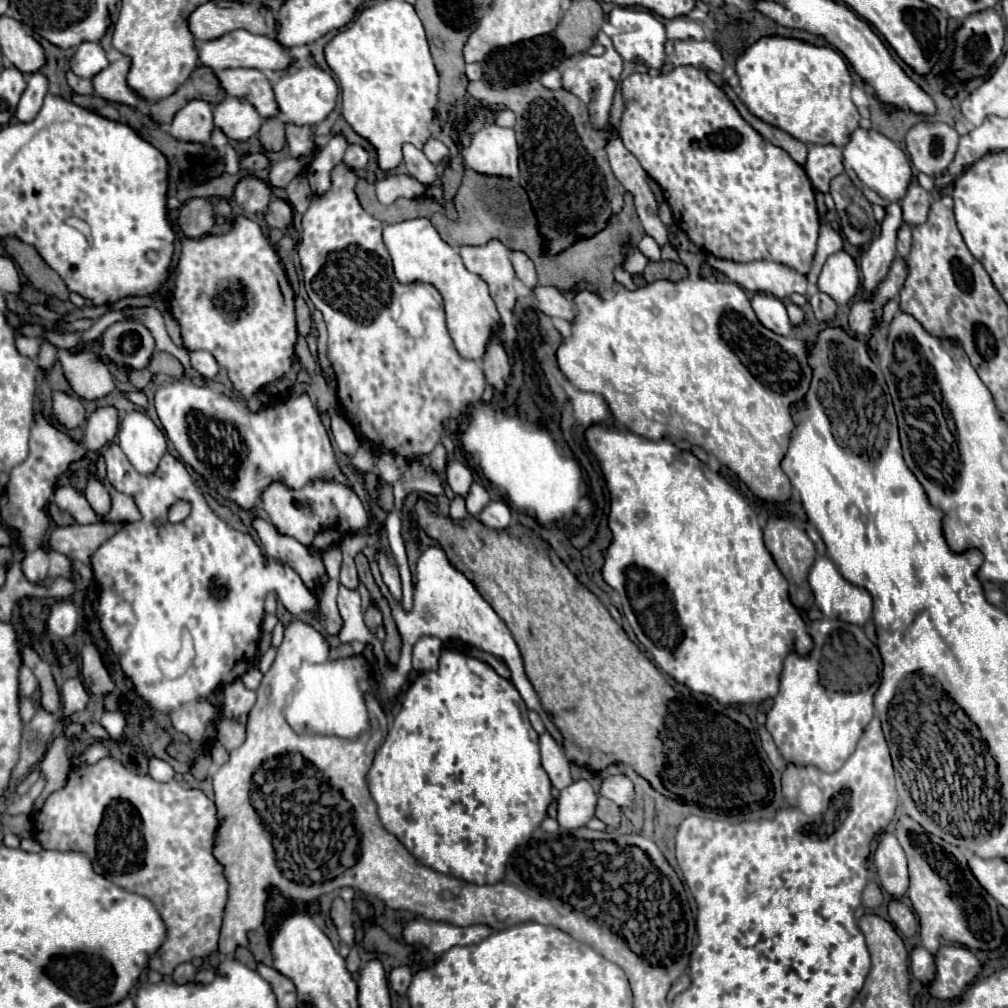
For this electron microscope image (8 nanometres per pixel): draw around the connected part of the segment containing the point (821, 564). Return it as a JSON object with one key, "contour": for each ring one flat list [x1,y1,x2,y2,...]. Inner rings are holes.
{"contour":[[826,556,816,558,814,566,810,568,808,582,810,582,810,588,814,592,816,606,820,608,820,612,824,616,838,618,838,620,858,624,858,626,864,626,872,618,872,596,864,588,858,588,858,586,850,584,848,580,844,580,830,558,826,558]]}

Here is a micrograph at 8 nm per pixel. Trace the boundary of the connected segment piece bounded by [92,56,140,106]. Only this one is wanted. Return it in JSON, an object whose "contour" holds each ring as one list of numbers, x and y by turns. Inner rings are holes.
{"contour":[[120,58,116,62,112,62,108,68,104,68,102,72,98,72,92,78,94,84,94,94,116,102,116,104,126,104,126,106,138,106,140,98,128,88,126,84,126,74,130,68,130,58]]}

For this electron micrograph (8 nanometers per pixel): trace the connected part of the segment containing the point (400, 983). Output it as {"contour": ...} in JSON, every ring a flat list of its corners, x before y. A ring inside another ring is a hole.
{"contour":[[400,966,400,968,392,970,392,974,390,974,390,988,392,988,392,990,398,994,398,996,406,996,410,982,412,982,410,968]]}

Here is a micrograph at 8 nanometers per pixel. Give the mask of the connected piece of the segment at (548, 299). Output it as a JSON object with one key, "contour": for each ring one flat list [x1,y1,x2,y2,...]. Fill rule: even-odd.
{"contour":[[536,286,532,290,536,302,538,302,538,308,548,314,548,316,558,316,558,318,564,318,564,320,572,320,574,318,574,308,572,304,560,294,560,290,556,290,554,286]]}

